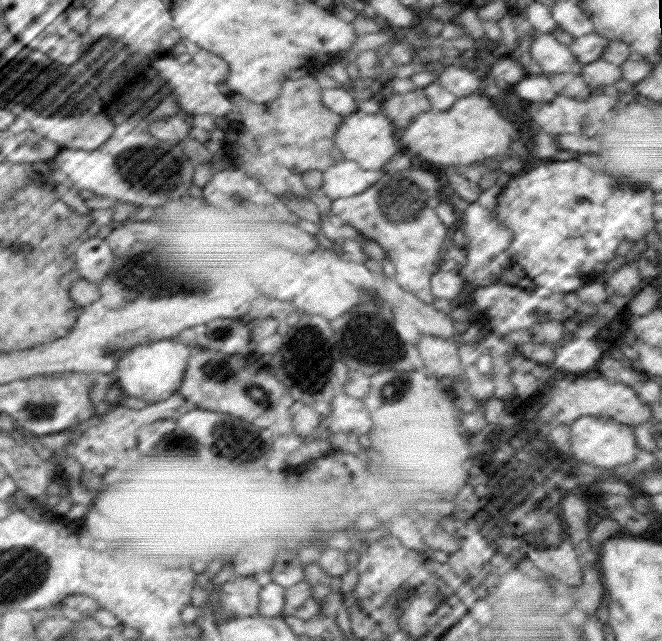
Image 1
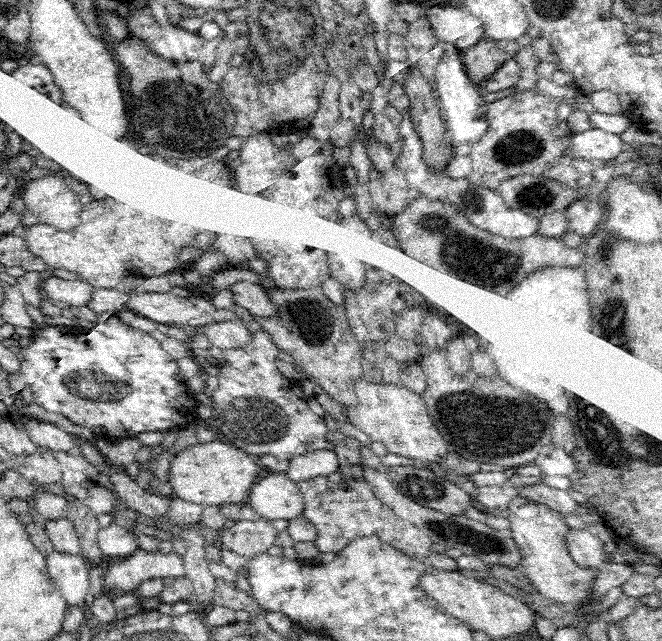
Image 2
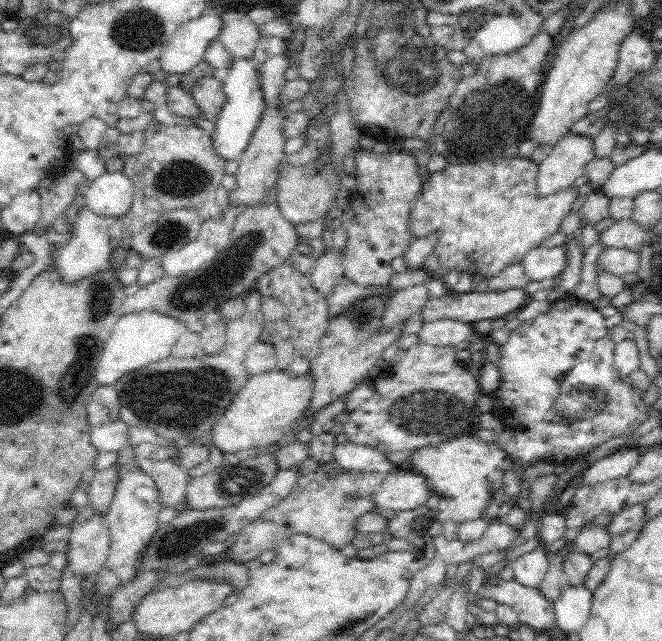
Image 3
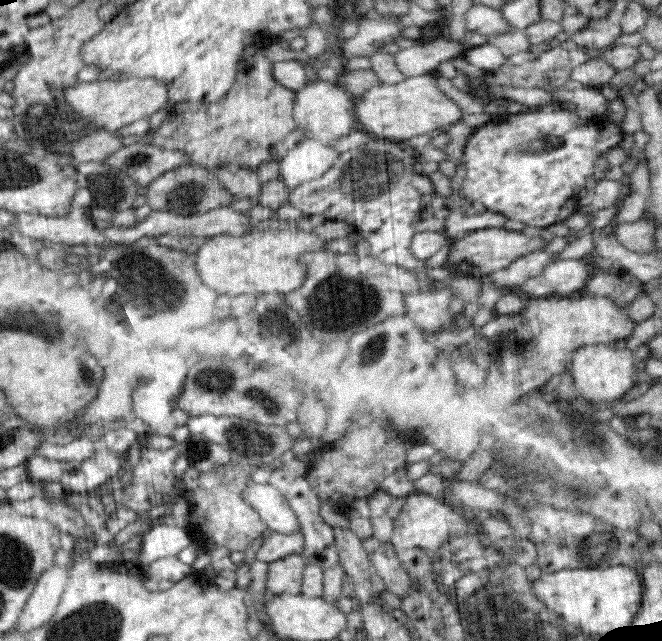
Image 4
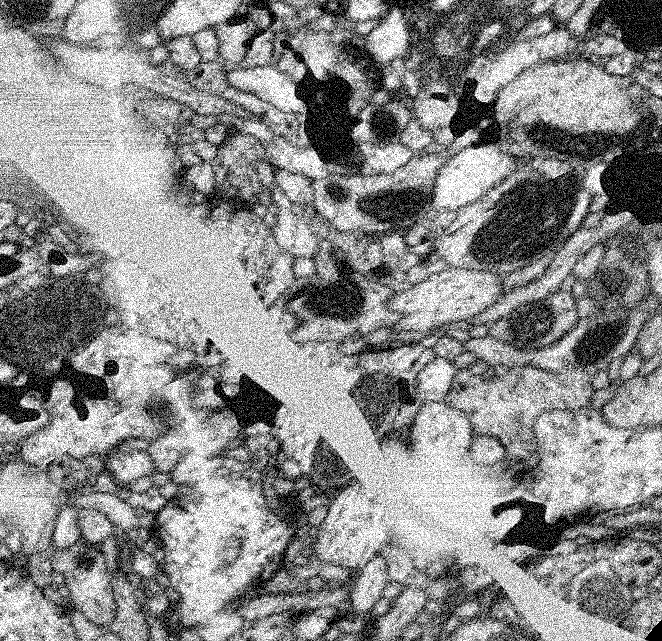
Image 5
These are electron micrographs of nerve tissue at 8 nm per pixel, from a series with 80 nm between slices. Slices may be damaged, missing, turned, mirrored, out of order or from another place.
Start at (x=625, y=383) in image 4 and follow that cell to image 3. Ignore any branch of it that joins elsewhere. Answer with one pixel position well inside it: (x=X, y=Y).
(x=563, y=165)

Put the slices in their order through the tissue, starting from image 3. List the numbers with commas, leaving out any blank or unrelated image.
3, 2, 5, 4, 1

